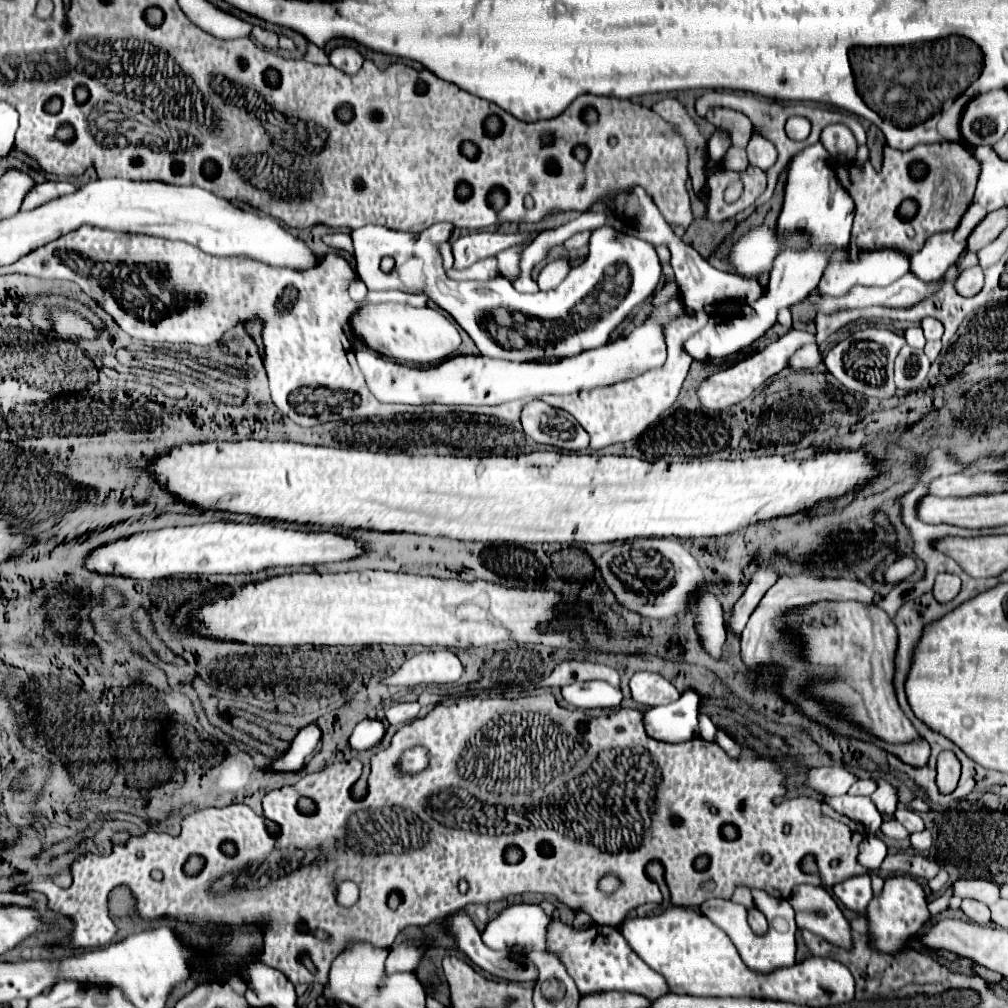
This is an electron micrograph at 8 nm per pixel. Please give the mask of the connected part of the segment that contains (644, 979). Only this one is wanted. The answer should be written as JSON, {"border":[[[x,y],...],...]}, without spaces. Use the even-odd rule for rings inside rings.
{"border":[[[554,919],[548,931],[548,949],[558,953],[568,973],[578,985],[582,995],[596,991],[632,991],[648,997],[650,1001],[668,993],[666,981],[652,971],[634,951],[628,947],[620,929],[592,925],[586,931],[574,931],[570,925],[564,925],[560,919]],[[580,987],[596,987],[596,989],[580,989]]]}

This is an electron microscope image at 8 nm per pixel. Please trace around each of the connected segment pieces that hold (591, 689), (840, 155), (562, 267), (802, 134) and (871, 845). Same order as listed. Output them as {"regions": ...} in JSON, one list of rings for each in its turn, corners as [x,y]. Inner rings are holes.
{"regions":[[[[586,681],[572,683],[562,687],[564,699],[578,709],[596,709],[596,707],[618,707],[622,701],[622,691],[618,687],[610,687],[610,683],[602,681]]],[[[828,125],[820,135],[820,143],[838,161],[852,161],[856,155],[856,139],[846,125]]],[[[556,259],[548,263],[539,274],[536,282],[541,291],[555,289],[564,277],[568,275],[570,265],[566,259]]],[[[793,116],[786,123],[786,133],[794,141],[802,141],[808,137],[811,131],[811,123],[808,119],[800,116]]],[[[866,837],[860,845],[860,855],[858,855],[858,861],[870,869],[870,871],[878,871],[880,863],[884,861],[886,857],[886,845],[880,837]]]]}

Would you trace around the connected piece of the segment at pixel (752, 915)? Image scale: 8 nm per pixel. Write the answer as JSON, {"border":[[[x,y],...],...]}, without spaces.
{"border":[[[750,907],[750,909],[748,909],[748,925],[750,925],[752,931],[758,933],[758,935],[768,931],[768,921],[766,921],[766,917],[762,915],[762,911],[758,911],[756,907]]]}

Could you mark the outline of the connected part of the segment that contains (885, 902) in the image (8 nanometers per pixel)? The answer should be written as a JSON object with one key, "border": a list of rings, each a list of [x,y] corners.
{"border":[[[894,875],[884,881],[880,895],[872,897],[872,903],[866,909],[870,947],[878,951],[904,951],[912,937],[930,921],[926,893],[914,879],[906,875]]]}

